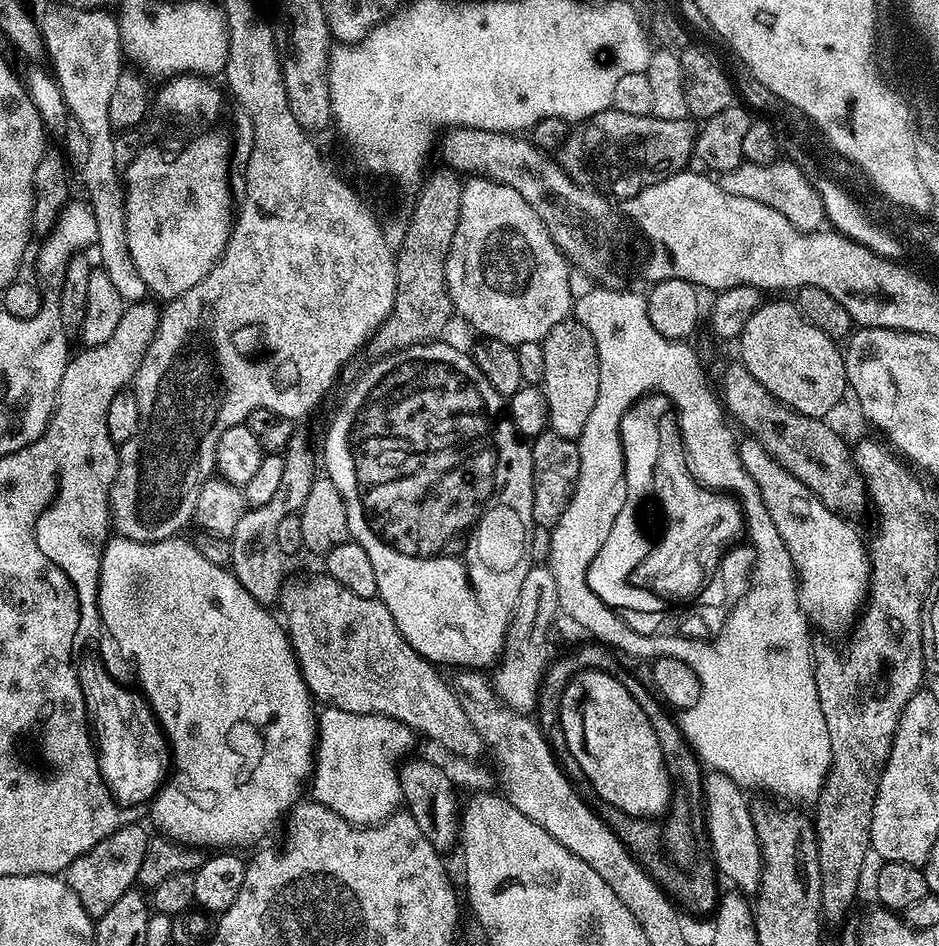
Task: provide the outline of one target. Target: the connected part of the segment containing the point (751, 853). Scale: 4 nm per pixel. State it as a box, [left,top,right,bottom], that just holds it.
[703,771,764,894]

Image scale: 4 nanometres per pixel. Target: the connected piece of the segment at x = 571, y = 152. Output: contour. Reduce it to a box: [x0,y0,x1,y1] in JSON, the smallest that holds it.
[556,108,697,200]

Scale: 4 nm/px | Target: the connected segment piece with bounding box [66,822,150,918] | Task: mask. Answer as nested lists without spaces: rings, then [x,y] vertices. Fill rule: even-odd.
[[[133,822],[123,825],[114,834],[102,838],[86,854],[82,854],[66,873],[66,882],[78,894],[82,906],[87,910],[88,915],[98,918],[122,898],[137,883],[136,875],[139,866],[142,865],[143,855],[146,854],[149,833],[144,833],[138,826],[139,823]]]

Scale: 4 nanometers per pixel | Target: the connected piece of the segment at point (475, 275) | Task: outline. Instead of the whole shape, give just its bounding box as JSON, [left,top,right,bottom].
[444,174,574,346]

